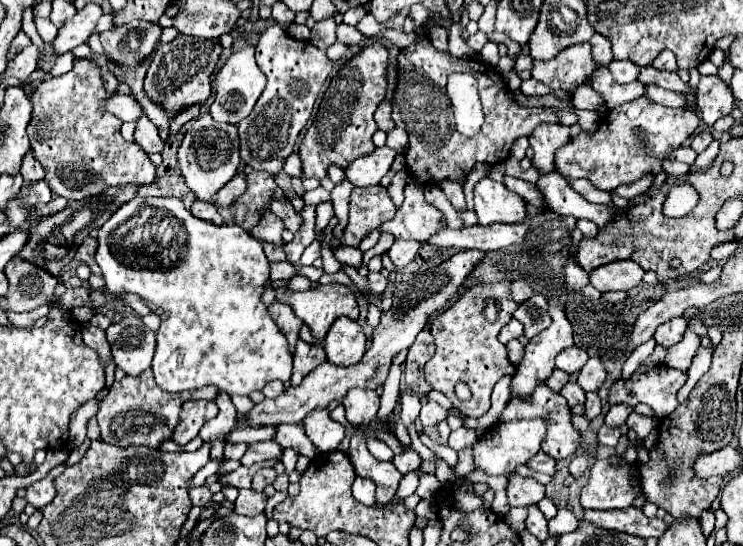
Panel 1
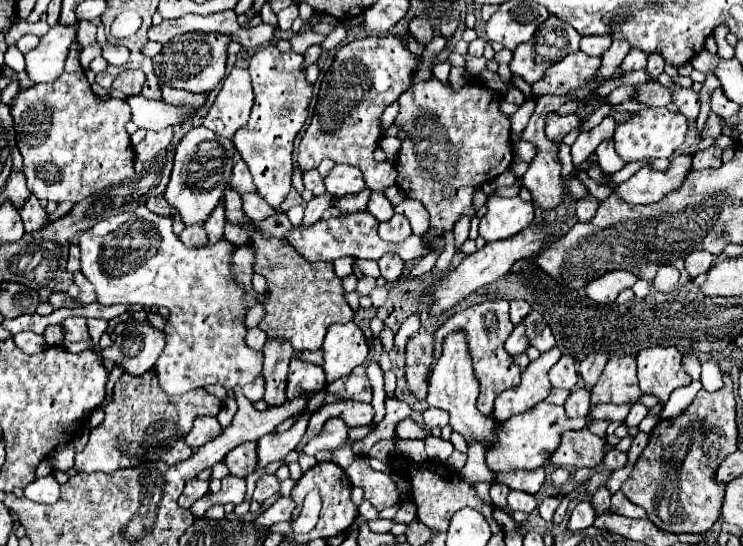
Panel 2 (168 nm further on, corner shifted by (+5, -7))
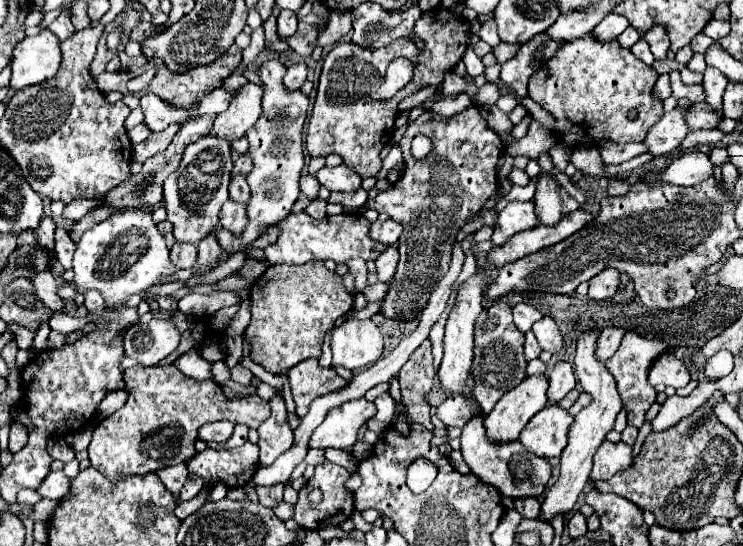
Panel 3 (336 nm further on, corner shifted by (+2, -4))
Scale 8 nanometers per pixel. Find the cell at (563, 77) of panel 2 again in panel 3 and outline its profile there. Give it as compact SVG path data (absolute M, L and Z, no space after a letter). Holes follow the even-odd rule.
M589 32L563 44L541 64L529 78L529 98L553 116L553 134L569 148L599 148L601 140L643 142L647 130L663 116L663 102L653 94L657 78L659 74L651 66L621 48L617 40L601 42ZM631 110L637 110L637 118L629 118Z

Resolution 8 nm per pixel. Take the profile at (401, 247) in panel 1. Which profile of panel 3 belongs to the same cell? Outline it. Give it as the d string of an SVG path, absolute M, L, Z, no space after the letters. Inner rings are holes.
M387 246L381 256L375 260L377 266L377 278L379 282L389 282L393 278L393 272L397 268L397 248L395 246Z

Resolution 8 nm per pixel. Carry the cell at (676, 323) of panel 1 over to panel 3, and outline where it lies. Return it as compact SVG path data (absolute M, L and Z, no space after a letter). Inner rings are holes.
M665 354L659 360L655 360L651 372L649 372L649 384L665 384L673 388L683 388L691 380L691 374L687 366L675 358L675 354Z

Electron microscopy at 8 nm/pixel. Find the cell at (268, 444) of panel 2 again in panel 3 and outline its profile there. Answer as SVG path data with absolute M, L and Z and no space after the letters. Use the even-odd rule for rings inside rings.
M345 320L331 334L333 364L357 370L375 364L383 354L381 330L371 320Z

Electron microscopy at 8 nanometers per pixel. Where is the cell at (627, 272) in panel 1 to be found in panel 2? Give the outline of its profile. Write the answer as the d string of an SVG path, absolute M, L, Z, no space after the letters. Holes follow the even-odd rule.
M610 271L586 285L586 295L596 303L614 303L620 291L632 287L636 281L638 277L630 271Z

